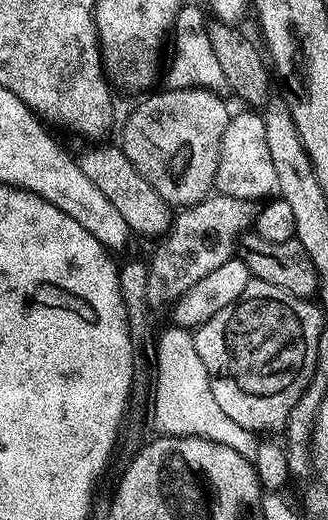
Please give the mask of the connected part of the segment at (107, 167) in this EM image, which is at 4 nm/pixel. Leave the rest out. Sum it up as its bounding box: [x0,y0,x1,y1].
[79,145,174,237]

